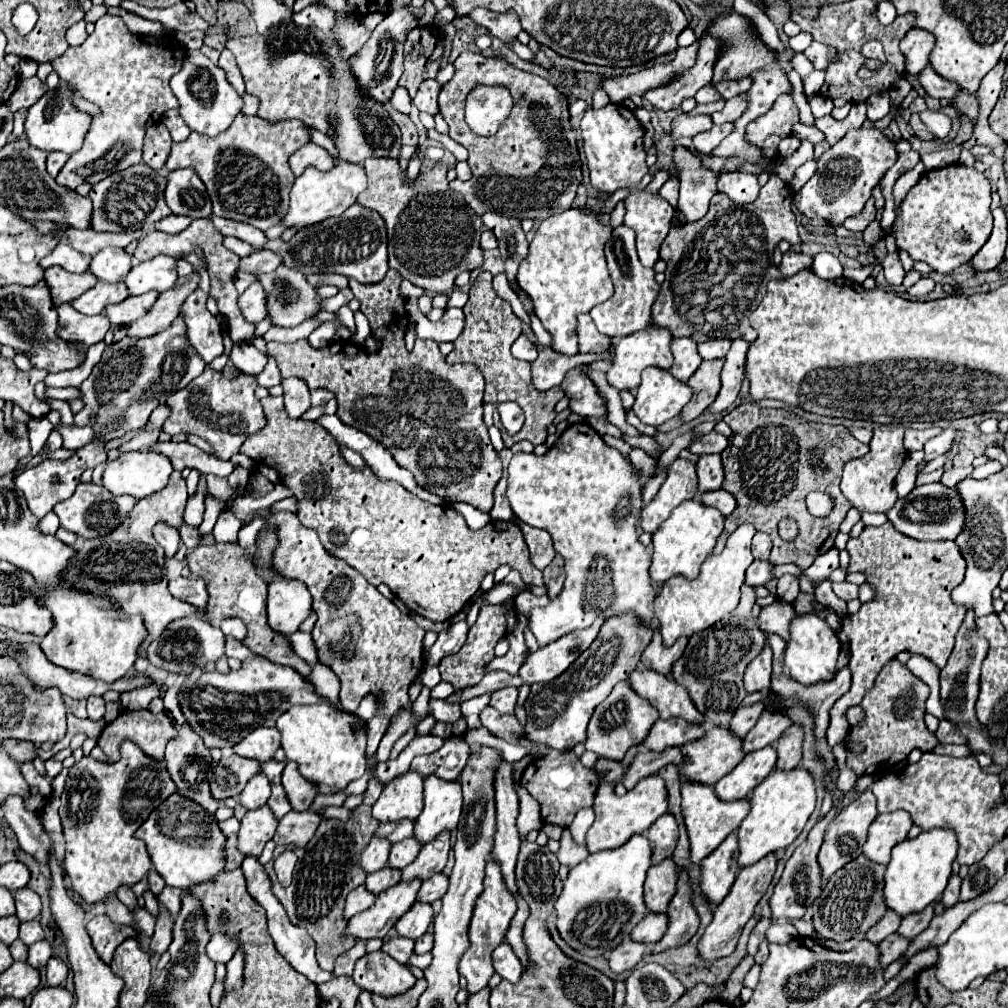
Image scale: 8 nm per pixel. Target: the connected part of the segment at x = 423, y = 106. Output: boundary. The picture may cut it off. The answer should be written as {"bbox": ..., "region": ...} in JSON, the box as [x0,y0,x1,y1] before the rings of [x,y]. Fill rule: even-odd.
{"bbox":[414,80,440,114],"region":[[[424,80],[414,96],[414,106],[420,110],[420,112],[428,112],[428,114],[438,114],[438,90],[440,90],[440,84],[436,80]]]}

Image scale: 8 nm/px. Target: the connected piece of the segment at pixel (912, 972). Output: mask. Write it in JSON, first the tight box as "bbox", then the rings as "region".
{"bbox":[868,947,938,1000],"region":[[[930,947],[914,955],[884,988],[870,996],[868,1000],[880,1000],[890,996],[902,982],[915,978],[921,971],[932,967],[938,958],[938,948]]]}

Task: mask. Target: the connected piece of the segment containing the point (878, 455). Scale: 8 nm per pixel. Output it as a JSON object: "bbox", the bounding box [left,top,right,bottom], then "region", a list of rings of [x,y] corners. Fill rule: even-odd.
{"bbox":[840,428,906,512],"region":[[[904,428],[874,430],[874,436],[870,440],[870,452],[860,458],[850,460],[844,466],[842,484],[840,484],[842,494],[858,512],[888,512],[896,504],[898,496],[892,486],[894,486],[894,478],[906,458],[906,448],[904,448],[902,440],[904,440]]]}

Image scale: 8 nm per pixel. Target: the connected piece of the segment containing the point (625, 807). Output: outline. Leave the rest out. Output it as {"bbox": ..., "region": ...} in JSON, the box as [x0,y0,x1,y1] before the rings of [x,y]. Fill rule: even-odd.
{"bbox":[586,774,668,852],"region":[[[652,774],[652,776],[642,778],[622,798],[616,798],[616,794],[612,790],[612,784],[604,782],[604,784],[600,784],[600,788],[596,792],[596,802],[594,802],[592,808],[596,812],[596,820],[594,820],[592,828],[588,830],[588,844],[586,846],[588,846],[590,852],[612,850],[612,848],[622,846],[632,834],[646,832],[656,818],[666,814],[666,810],[668,810],[666,784],[660,778],[660,774]]]}

